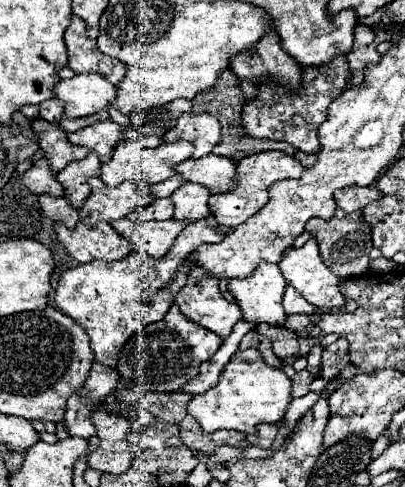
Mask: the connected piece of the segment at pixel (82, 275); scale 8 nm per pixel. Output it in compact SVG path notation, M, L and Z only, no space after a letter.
M213 216L189 224L185 232L179 234L179 240L175 240L175 248L171 248L171 252L167 252L163 258L131 252L119 262L93 260L61 274L55 290L55 304L85 328L91 338L91 350L99 364L115 368L119 350L127 338L139 328L157 322L167 314L191 268L189 254L193 254L205 242L219 242L225 238L211 226L217 226Z

